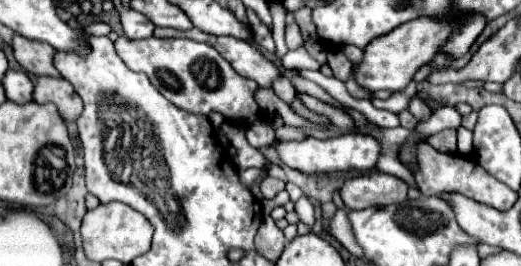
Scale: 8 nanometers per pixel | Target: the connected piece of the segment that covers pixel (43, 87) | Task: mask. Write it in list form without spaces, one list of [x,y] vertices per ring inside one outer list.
[[[37,78],[33,100],[37,104],[55,104],[65,122],[75,122],[83,110],[81,98],[75,94],[73,86],[63,78]]]

